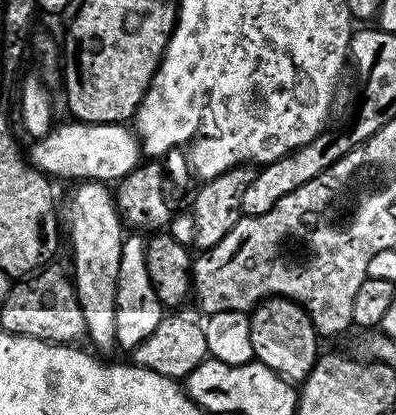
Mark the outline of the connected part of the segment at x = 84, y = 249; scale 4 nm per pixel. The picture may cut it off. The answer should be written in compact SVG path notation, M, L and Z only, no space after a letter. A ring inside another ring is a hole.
M81 182L69 196L69 213L63 216L63 220L69 223L69 248L73 251L73 268L71 267L71 279L73 289L77 291L77 301L83 310L83 322L85 323L85 336L97 348L117 348L115 338L115 290L119 282L119 254L121 253L121 241L123 239L121 215L117 213L115 196L109 192L104 183ZM93 224L110 224L113 228L93 228Z

